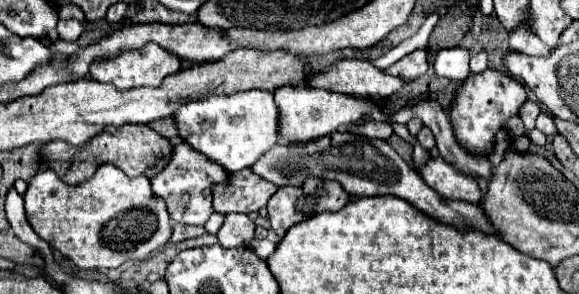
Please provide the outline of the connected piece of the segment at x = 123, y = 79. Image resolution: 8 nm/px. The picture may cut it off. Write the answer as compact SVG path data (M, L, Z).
M145 45L143 49L137 49L133 53L121 53L115 59L107 59L107 61L97 61L95 65L91 65L91 79L95 81L103 81L103 83L111 83L117 89L133 89L133 87L159 87L161 81L171 75L177 73L181 67L181 61L175 59L175 55L167 53L163 47L159 45Z

